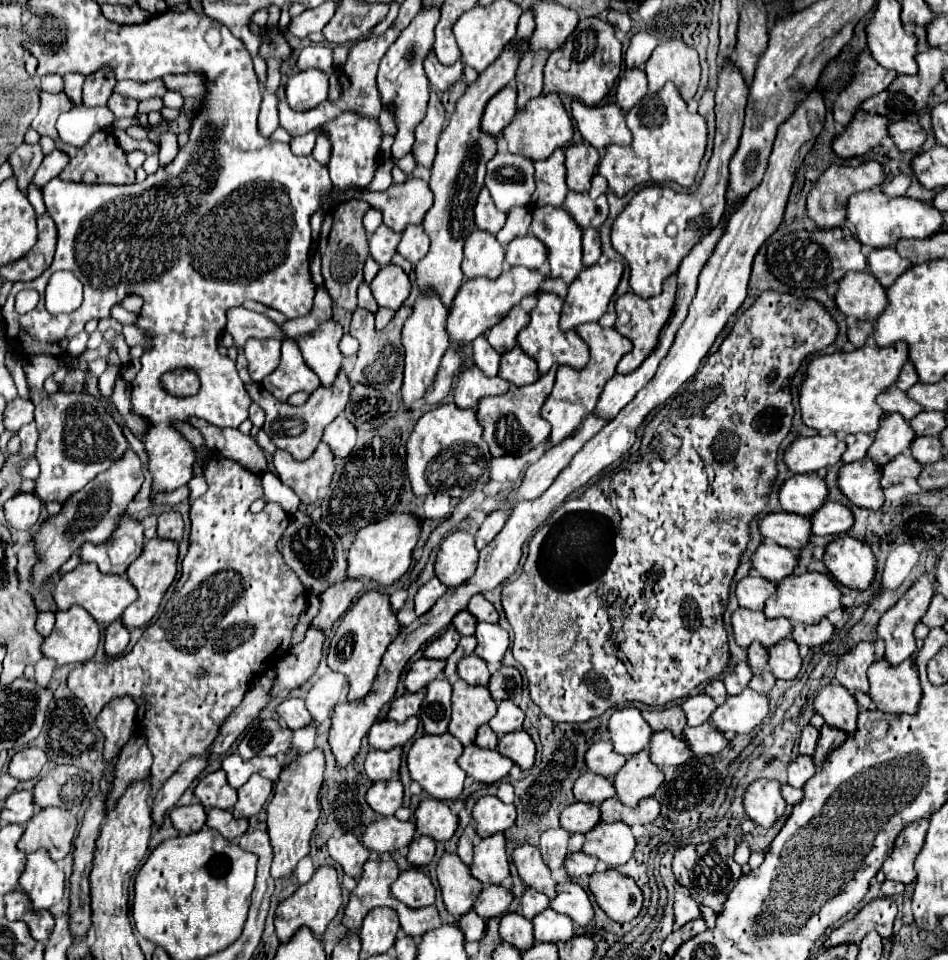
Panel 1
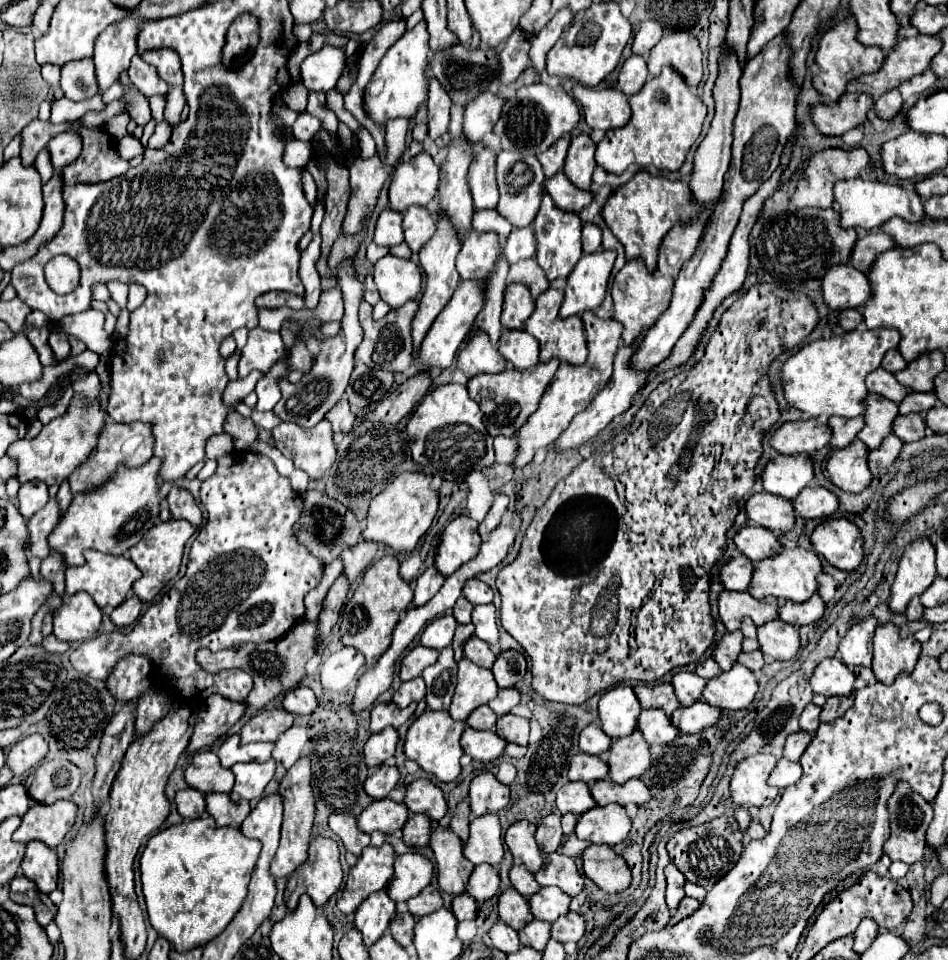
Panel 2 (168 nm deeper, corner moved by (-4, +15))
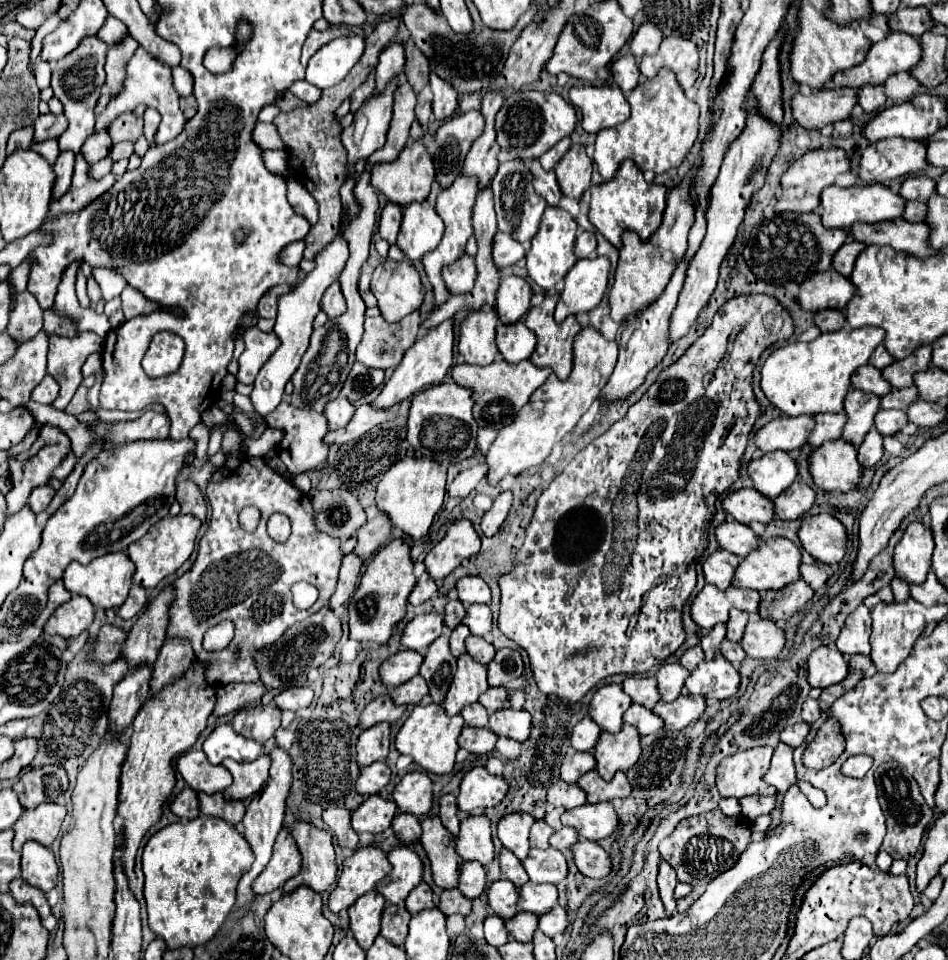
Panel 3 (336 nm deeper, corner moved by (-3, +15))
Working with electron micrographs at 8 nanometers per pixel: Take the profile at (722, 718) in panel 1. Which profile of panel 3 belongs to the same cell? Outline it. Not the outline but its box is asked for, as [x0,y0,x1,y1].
[685,653,739,699]

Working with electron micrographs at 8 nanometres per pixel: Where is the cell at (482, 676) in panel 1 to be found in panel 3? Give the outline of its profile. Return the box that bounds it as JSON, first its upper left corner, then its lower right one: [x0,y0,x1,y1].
[465,635,495,665]

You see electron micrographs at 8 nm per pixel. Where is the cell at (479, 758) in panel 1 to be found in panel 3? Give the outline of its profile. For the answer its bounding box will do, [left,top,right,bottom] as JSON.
[459,725,497,755]

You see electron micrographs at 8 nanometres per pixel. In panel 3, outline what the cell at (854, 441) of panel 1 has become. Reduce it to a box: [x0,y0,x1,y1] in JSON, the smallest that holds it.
[809,413,847,447]

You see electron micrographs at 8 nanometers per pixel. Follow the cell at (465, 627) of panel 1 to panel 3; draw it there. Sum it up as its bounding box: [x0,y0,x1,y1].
[445,601,465,629]

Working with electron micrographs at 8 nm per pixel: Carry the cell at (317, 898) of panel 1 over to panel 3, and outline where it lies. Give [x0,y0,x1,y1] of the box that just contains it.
[283,823,337,893]

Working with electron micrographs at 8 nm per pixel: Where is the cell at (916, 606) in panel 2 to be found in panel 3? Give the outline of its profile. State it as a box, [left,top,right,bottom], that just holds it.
[891,577,911,603]

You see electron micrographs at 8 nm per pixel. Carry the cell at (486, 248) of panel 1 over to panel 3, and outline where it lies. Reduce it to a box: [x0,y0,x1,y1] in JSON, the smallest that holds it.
[443,253,477,295]

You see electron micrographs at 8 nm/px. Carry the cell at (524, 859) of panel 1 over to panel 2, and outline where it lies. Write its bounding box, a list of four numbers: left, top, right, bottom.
[504,821,544,873]

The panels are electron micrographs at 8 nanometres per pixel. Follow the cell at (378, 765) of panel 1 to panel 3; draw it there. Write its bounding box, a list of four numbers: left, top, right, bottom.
[357,723,389,767]

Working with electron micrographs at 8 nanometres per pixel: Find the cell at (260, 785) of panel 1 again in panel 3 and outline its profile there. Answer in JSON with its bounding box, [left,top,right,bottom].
[221,755,271,800]

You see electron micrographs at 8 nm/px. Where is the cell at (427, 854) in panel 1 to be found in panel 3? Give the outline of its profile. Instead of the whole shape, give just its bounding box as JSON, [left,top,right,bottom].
[393,813,421,845]

